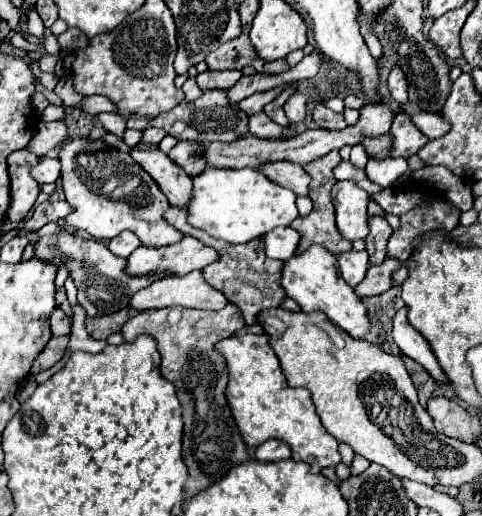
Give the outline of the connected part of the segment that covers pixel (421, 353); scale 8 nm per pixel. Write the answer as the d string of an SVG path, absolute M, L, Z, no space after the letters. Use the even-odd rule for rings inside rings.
M406 306L396 312L392 324L394 324L392 338L398 344L398 348L406 356L410 356L416 362L420 362L436 378L436 382L448 382L446 376L442 374L442 368L438 366L438 360L434 358L434 354L432 354L426 338L422 338L422 334L418 330L414 330L412 324L408 322L408 308Z

